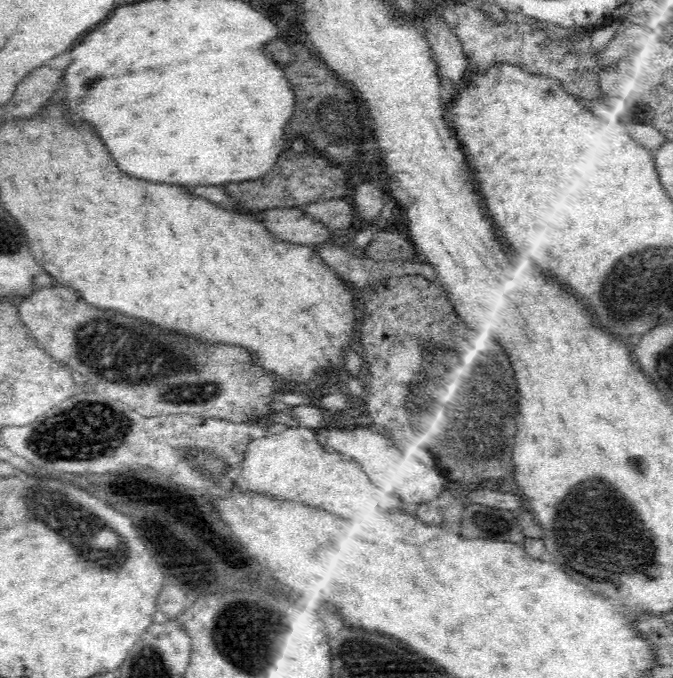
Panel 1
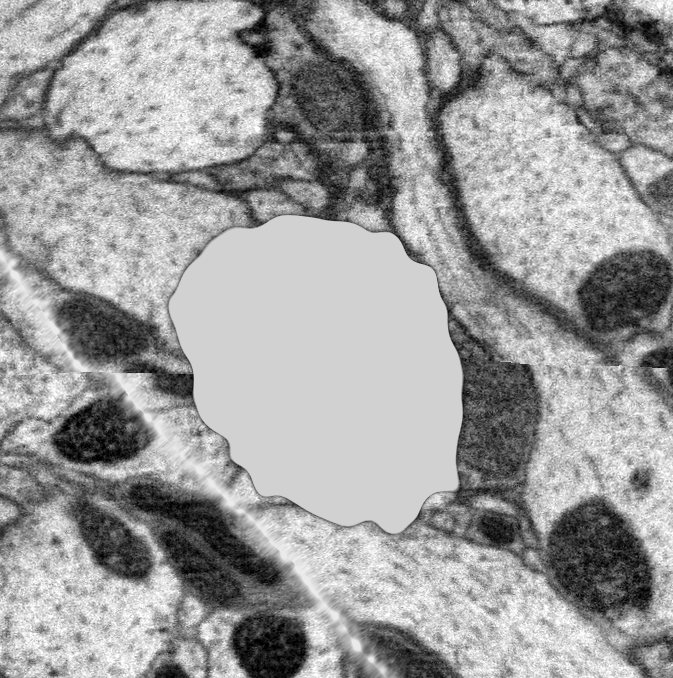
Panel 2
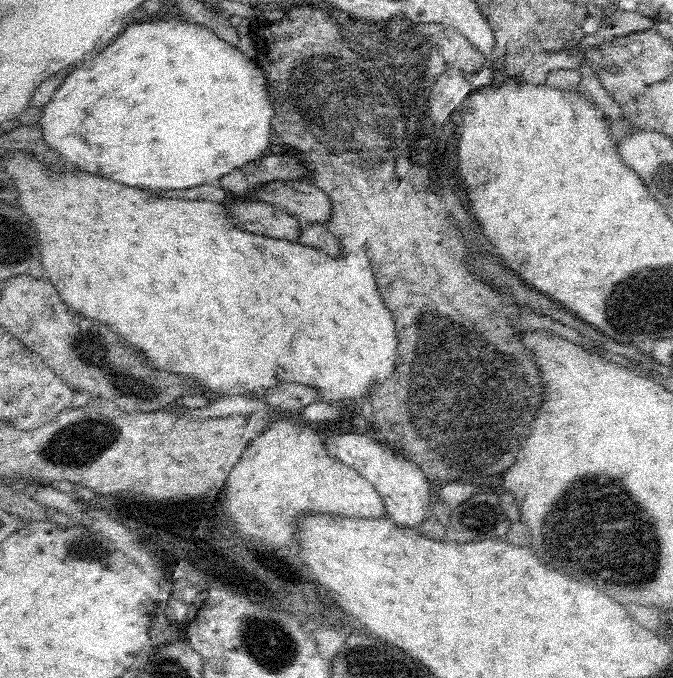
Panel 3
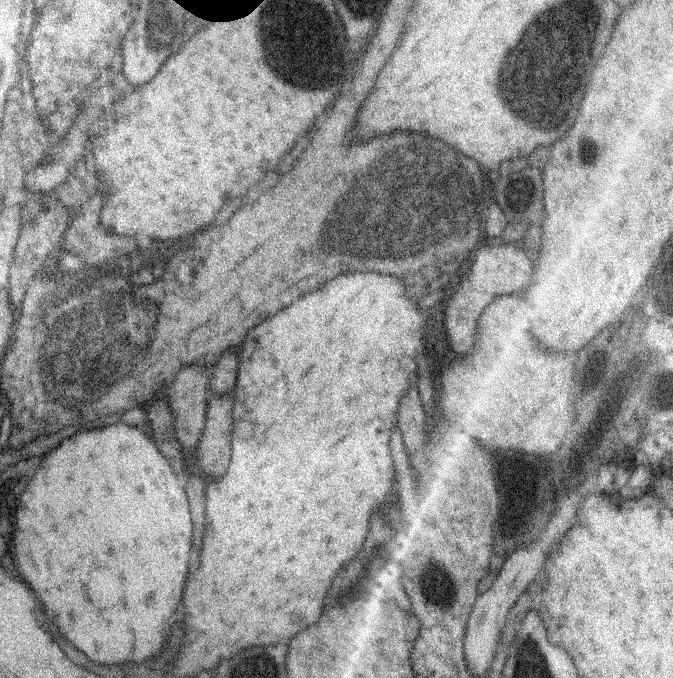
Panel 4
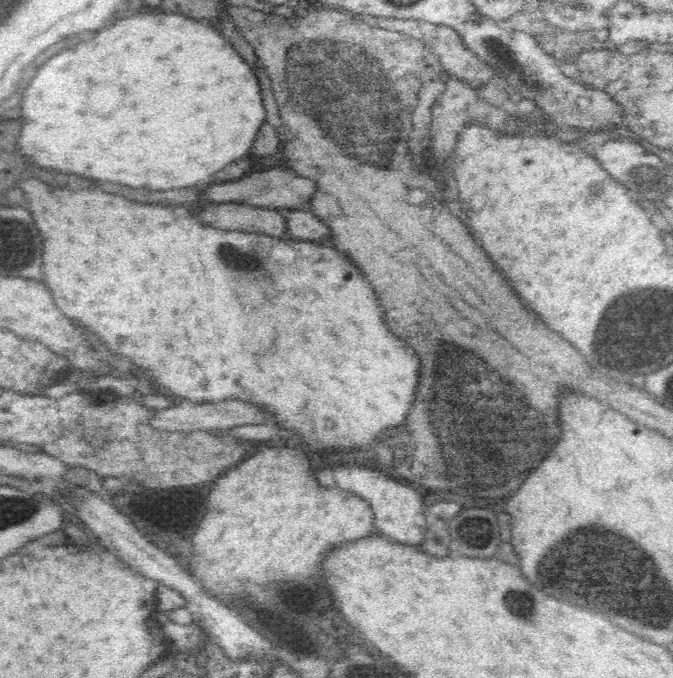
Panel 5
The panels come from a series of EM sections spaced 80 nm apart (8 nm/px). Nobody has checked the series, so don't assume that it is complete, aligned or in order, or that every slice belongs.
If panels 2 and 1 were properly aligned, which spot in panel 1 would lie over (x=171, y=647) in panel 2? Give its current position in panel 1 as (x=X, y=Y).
(x=151, y=642)

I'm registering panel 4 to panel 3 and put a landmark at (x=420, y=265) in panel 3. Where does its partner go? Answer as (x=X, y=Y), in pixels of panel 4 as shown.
(x=265, y=266)

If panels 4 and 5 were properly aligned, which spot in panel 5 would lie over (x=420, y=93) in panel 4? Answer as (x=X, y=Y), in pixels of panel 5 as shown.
(x=584, y=438)

